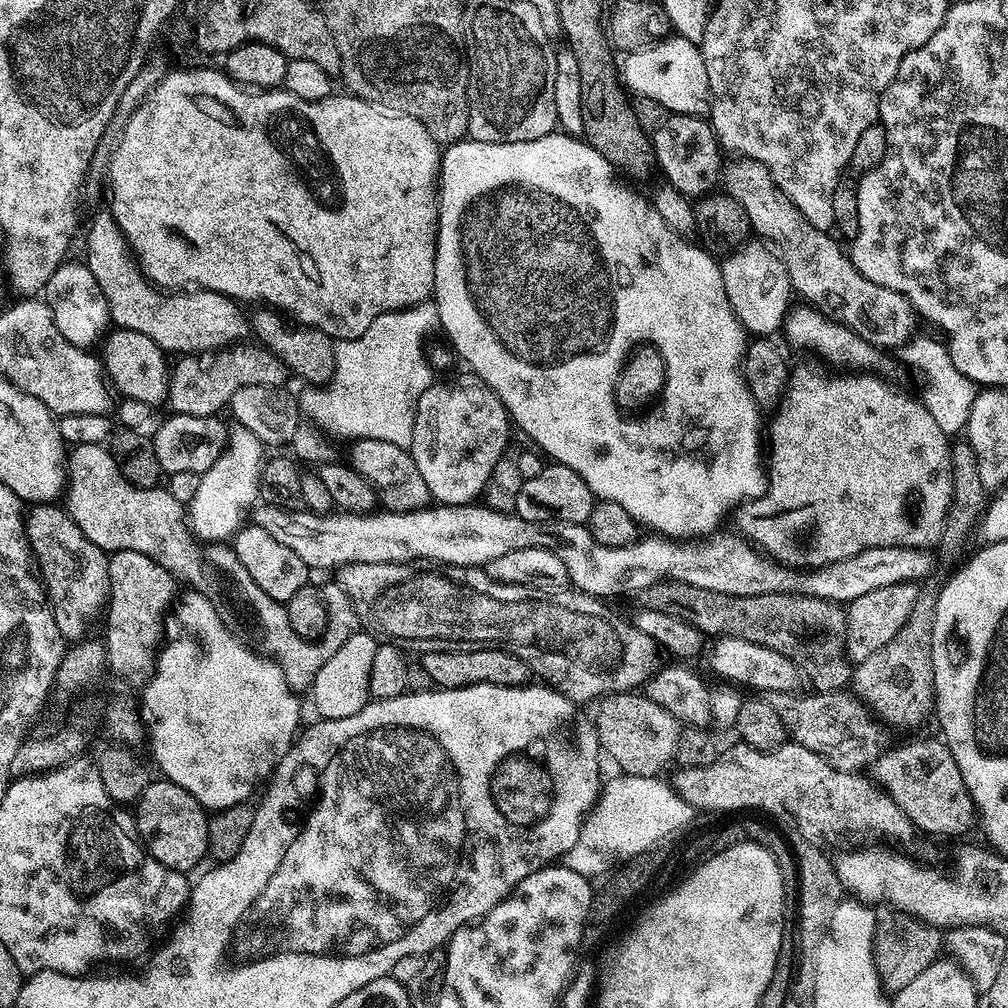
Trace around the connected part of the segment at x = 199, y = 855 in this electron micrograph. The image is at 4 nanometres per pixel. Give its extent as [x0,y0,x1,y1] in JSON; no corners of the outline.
[134,779,209,873]

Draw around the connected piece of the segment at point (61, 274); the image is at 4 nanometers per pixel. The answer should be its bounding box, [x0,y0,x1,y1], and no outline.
[42,262,110,350]

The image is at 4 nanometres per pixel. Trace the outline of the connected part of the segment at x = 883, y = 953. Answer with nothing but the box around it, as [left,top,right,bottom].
[872,906,942,994]

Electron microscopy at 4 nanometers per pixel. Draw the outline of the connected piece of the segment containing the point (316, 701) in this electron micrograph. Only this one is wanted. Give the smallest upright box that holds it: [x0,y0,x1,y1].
[310,630,378,719]

